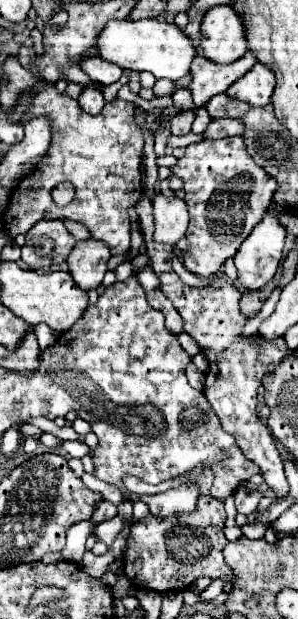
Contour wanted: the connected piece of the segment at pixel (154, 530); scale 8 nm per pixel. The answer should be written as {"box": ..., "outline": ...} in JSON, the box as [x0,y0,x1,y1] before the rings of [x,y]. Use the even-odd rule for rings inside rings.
{"box":[123,496,231,592],"outline":[[[201,496],[197,502],[197,510],[189,516],[169,516],[169,518],[155,518],[155,516],[147,516],[145,520],[133,522],[131,526],[131,536],[127,540],[127,550],[123,554],[123,570],[129,576],[129,580],[139,586],[139,588],[149,588],[149,590],[157,590],[157,592],[165,592],[165,590],[187,590],[197,578],[223,578],[227,574],[231,574],[231,566],[223,560],[221,550],[225,548],[225,534],[223,534],[223,526],[225,526],[225,506],[223,502],[217,502],[209,496]]]}

